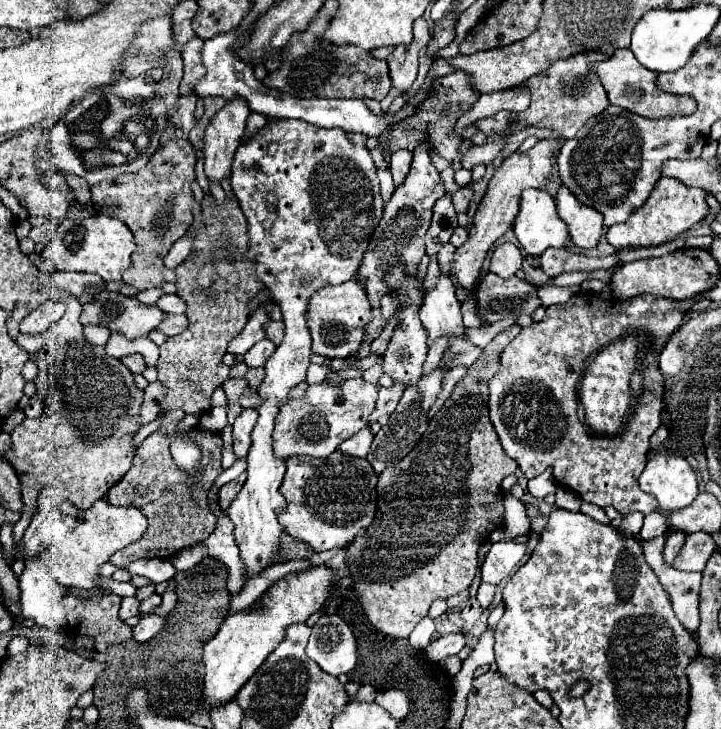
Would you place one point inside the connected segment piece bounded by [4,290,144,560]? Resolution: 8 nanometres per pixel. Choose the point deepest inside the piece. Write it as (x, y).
(92, 412)

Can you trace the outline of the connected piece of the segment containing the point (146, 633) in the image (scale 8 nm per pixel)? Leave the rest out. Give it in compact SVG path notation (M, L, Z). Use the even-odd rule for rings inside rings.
M150 614L150 616L144 616L136 628L132 628L134 632L134 640L136 642L148 642L150 638L154 638L162 628L164 624L168 622L170 616L158 616L158 614Z

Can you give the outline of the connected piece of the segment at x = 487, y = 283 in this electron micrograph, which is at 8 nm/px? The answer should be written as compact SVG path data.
M492 272L482 276L476 290L476 300L476 312L488 324L514 314L534 314L540 306L538 286L516 276L504 280Z

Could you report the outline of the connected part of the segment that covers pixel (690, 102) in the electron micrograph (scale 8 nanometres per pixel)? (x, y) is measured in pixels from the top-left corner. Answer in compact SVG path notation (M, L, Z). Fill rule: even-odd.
M616 50L614 56L610 56L608 60L592 64L590 72L598 76L600 84L604 86L604 90L608 94L610 104L616 104L616 106L620 106L620 108L624 108L628 112L640 114L644 118L664 118L664 116L676 116L676 114L686 116L686 114L692 114L696 110L694 98L672 96L672 94L662 92L656 86L656 72L644 68L634 58L634 54L630 50Z

